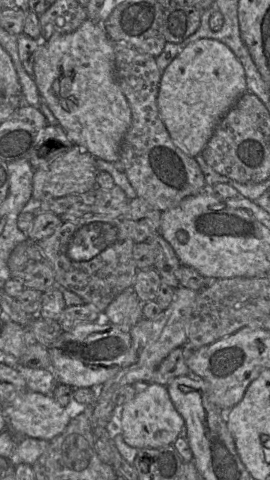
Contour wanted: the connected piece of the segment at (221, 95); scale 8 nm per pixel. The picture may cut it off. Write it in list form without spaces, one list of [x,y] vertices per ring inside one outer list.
[[[201,38],[187,45],[162,72],[157,105],[171,139],[190,157],[200,155],[216,126],[247,92],[243,65],[224,43]]]

